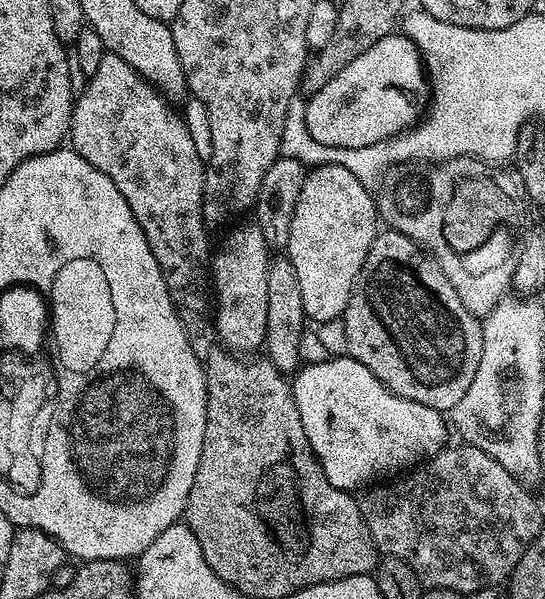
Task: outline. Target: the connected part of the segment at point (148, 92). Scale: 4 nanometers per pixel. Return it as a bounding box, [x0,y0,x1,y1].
[67,52,218,359]

